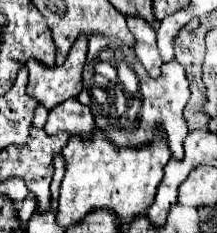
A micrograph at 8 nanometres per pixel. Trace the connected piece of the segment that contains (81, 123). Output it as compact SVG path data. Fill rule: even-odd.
M75 97L67 99L59 107L53 107L45 123L45 131L49 135L55 135L57 131L65 131L69 135L91 137L93 129L95 129L95 123L93 123L91 109L81 105Z

